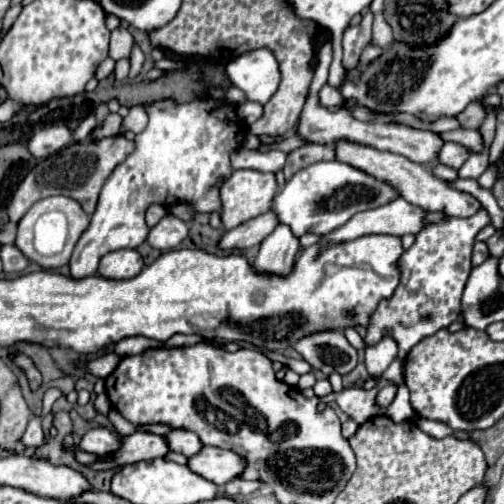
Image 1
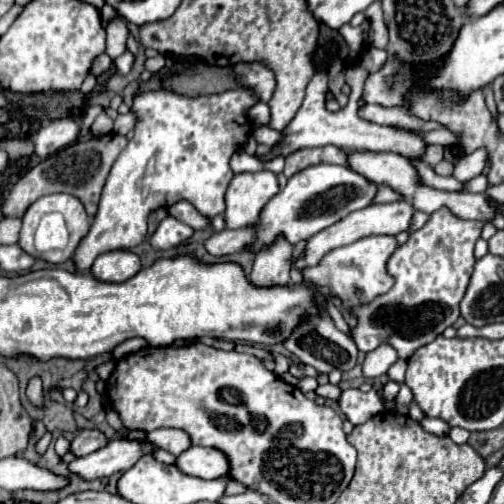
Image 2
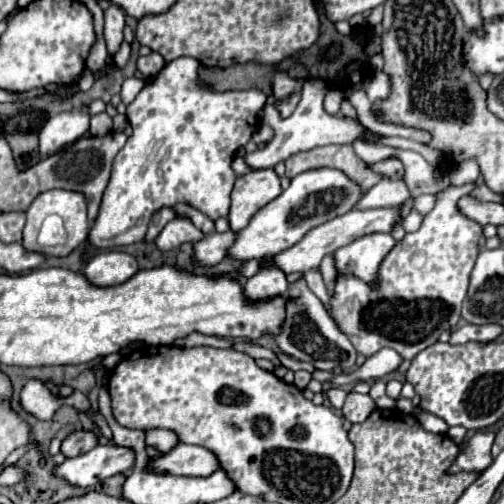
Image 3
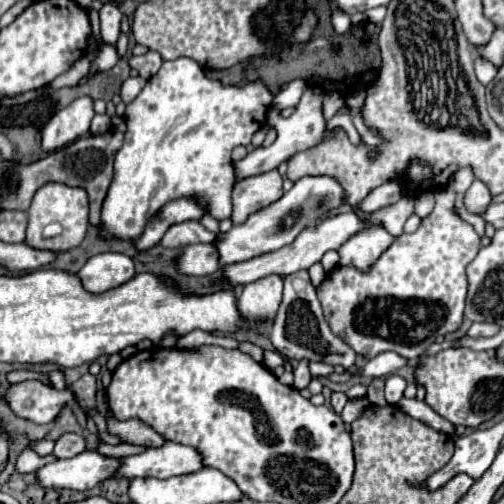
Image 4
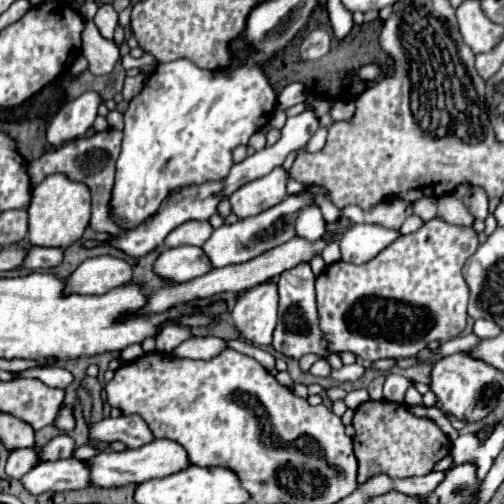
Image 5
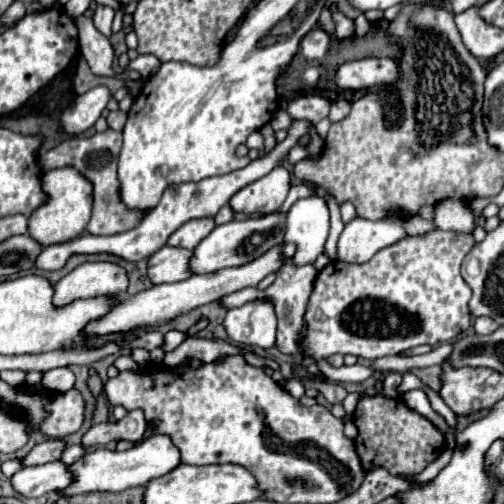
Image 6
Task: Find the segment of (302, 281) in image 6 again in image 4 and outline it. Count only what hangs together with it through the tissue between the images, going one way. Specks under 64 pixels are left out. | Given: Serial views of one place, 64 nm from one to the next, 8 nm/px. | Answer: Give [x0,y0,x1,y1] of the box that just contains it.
[270,270,356,368]

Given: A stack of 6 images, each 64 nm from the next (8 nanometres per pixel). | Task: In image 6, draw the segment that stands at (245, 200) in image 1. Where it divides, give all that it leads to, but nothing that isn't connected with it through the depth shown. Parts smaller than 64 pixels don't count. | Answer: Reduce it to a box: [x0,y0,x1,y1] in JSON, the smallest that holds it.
[230,166,290,216]

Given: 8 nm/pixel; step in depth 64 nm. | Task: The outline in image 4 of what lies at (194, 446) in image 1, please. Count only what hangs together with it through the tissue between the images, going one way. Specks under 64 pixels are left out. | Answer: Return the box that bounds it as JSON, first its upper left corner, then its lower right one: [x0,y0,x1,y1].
[108,420,164,448]

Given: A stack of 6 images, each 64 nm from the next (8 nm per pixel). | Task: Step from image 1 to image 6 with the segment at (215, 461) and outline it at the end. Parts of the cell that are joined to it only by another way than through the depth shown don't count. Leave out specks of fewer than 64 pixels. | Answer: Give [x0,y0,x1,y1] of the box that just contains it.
[62,434,180,494]

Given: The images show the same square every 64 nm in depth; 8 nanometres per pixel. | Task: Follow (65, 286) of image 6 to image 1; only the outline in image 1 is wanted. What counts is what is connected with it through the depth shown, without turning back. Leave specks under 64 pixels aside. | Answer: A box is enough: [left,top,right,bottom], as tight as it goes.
[98,248,144,280]

